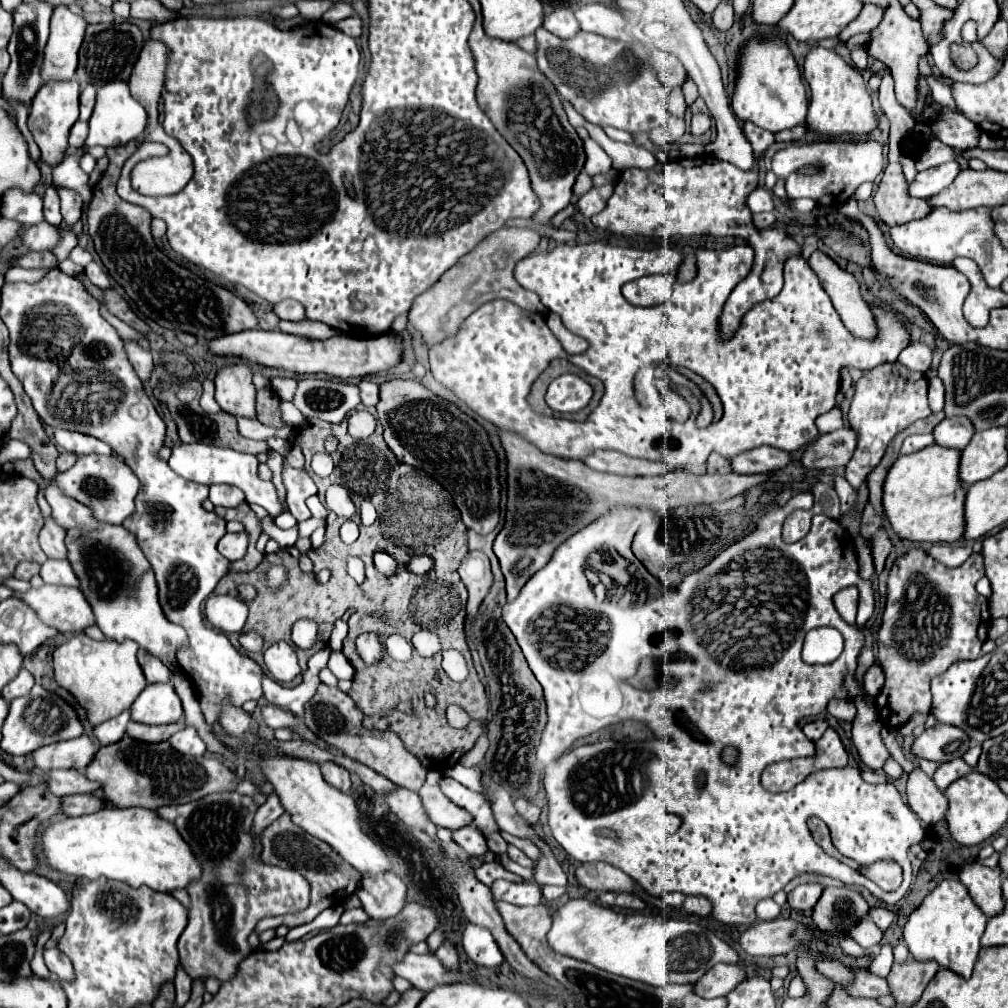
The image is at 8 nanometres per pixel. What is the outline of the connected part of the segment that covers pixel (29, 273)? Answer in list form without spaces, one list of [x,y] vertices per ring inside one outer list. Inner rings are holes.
[[[11,267],[5,275],[5,283],[15,283],[15,281],[21,281],[21,277],[43,277],[47,271],[45,269],[21,269],[21,267]]]

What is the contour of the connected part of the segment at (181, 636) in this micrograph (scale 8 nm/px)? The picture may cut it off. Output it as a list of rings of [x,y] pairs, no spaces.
[[[49,481],[45,497],[53,509],[55,521],[67,529],[67,559],[79,577],[79,589],[93,607],[95,623],[99,623],[99,629],[105,633],[105,637],[115,641],[137,641],[141,649],[147,649],[151,655],[175,671],[175,651],[181,643],[185,643],[187,633],[179,625],[167,621],[163,615],[163,609],[157,601],[155,573],[151,573],[151,563],[139,549],[135,535],[131,535],[121,525],[97,523],[87,507],[65,497]]]

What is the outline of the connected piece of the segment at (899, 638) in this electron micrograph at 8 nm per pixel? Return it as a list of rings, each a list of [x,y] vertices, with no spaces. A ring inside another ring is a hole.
[[[913,547],[895,559],[891,567],[891,579],[887,581],[883,619],[877,631],[879,665],[885,673],[885,685],[881,689],[883,697],[875,699],[875,707],[879,709],[879,717],[887,727],[899,729],[915,713],[927,715],[931,709],[931,679],[947,671],[959,659],[977,659],[981,655],[981,645],[987,639],[987,627],[981,627],[981,623],[987,621],[987,599],[977,593],[975,583],[983,575],[983,559],[979,553],[973,553],[961,567],[955,569],[931,559],[921,547]]]

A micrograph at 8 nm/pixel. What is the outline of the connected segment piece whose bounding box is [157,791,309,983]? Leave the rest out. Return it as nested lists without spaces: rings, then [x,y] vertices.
[[[227,791],[227,793],[207,795],[199,801],[191,801],[185,805],[161,807],[157,811],[163,819],[171,821],[177,827],[179,835],[185,839],[185,843],[197,855],[199,863],[201,863],[199,853],[203,853],[203,865],[201,865],[203,873],[199,879],[195,879],[187,885],[187,893],[191,897],[189,923],[187,923],[183,935],[179,937],[181,965],[193,981],[215,977],[221,983],[225,983],[227,979],[231,979],[237,973],[239,963],[253,953],[253,947],[249,945],[247,939],[253,933],[257,921],[261,921],[263,917],[297,913],[309,905],[309,883],[299,871],[267,865],[255,855],[255,839],[251,835],[251,827],[253,827],[253,817],[255,817],[257,809],[259,809],[259,805],[255,805],[253,797],[247,797],[247,795],[241,795],[235,791]]]

